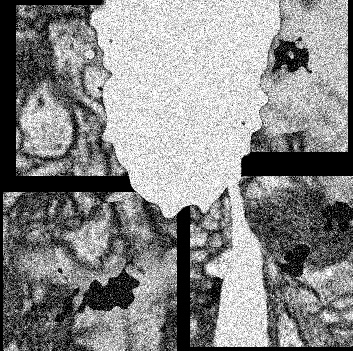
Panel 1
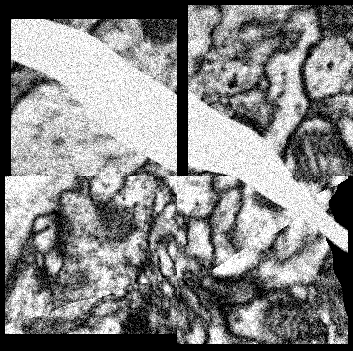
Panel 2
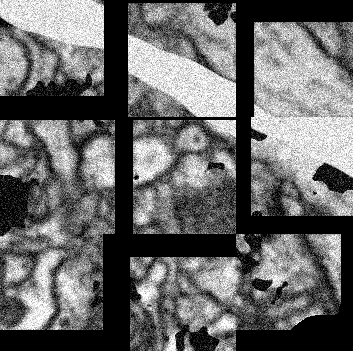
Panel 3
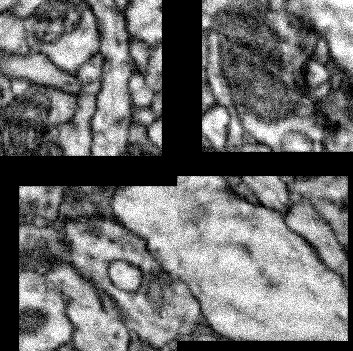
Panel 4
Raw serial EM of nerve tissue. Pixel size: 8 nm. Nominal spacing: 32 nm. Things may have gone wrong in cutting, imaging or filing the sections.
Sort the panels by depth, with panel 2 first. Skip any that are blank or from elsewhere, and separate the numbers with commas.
2, 3, 1, 4

